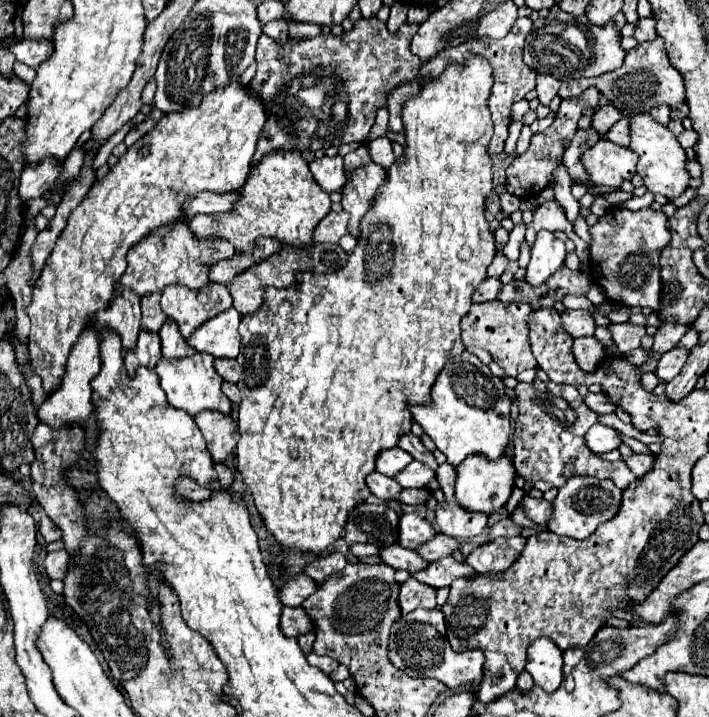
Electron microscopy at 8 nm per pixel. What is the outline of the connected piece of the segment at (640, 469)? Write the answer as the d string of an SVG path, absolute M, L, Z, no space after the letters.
M632 453L630 457L626 457L626 459L622 459L624 463L626 463L626 467L636 475L636 477L640 477L640 475L646 475L650 469L652 469L652 455L642 455L642 453Z

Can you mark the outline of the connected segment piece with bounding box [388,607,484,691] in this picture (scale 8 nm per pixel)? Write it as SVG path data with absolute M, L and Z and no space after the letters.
M414 609L412 613L400 617L390 631L390 661L400 667L410 677L432 677L442 681L450 689L470 689L478 679L482 679L484 653L454 653L448 647L444 615L440 609Z

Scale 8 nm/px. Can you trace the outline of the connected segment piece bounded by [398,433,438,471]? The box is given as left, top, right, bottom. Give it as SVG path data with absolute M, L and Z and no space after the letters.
M406 433L406 435L402 435L400 439L398 439L398 447L402 447L404 451L408 451L416 461L422 461L422 463L426 463L430 469L438 469L438 463L436 463L436 459L434 459L434 455L422 445L422 441L416 437L416 435L412 435L412 433Z

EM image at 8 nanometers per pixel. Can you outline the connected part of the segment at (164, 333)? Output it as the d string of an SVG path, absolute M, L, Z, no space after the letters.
M166 319L166 323L162 325L162 329L160 329L158 335L162 339L162 355L166 359L180 359L180 357L196 353L186 343L186 339L180 335L180 331L178 331L178 327L176 327L176 323L172 319Z

